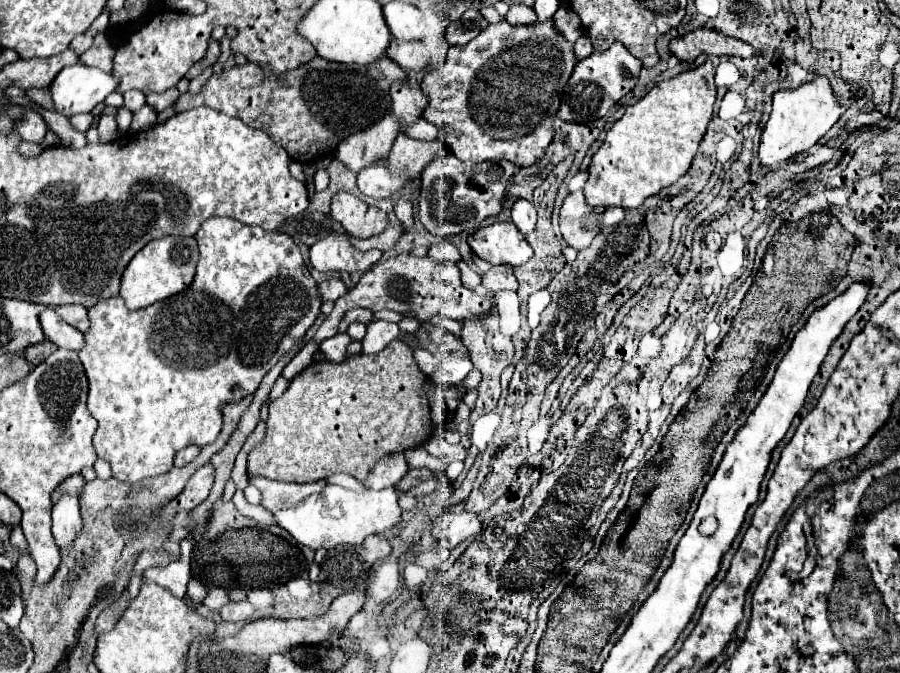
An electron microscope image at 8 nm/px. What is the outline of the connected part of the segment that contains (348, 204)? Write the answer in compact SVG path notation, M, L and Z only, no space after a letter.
M338 192L332 198L330 216L338 220L350 236L370 238L382 234L388 226L388 214L368 206L350 192Z

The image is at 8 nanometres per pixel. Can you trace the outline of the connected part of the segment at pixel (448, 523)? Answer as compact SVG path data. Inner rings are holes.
M446 512L434 526L434 538L440 550L454 550L462 540L476 536L482 530L482 520L472 512Z

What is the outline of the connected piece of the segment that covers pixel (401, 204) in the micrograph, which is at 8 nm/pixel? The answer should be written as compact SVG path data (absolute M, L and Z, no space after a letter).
M408 198L398 200L398 202L396 202L394 212L396 212L396 218L404 224L404 226L402 226L404 230L412 228L412 224L414 224L414 218L412 218L412 202L410 202Z

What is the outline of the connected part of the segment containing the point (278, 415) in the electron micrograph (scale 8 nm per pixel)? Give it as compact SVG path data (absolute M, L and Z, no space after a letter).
M400 340L390 342L378 354L348 356L344 362L312 362L288 386L288 390L270 404L268 430L262 446L248 454L248 476L264 476L280 482L316 482L336 472L364 480L374 464L394 452L422 446L444 426L446 402L442 388L422 374L412 358L412 348Z

